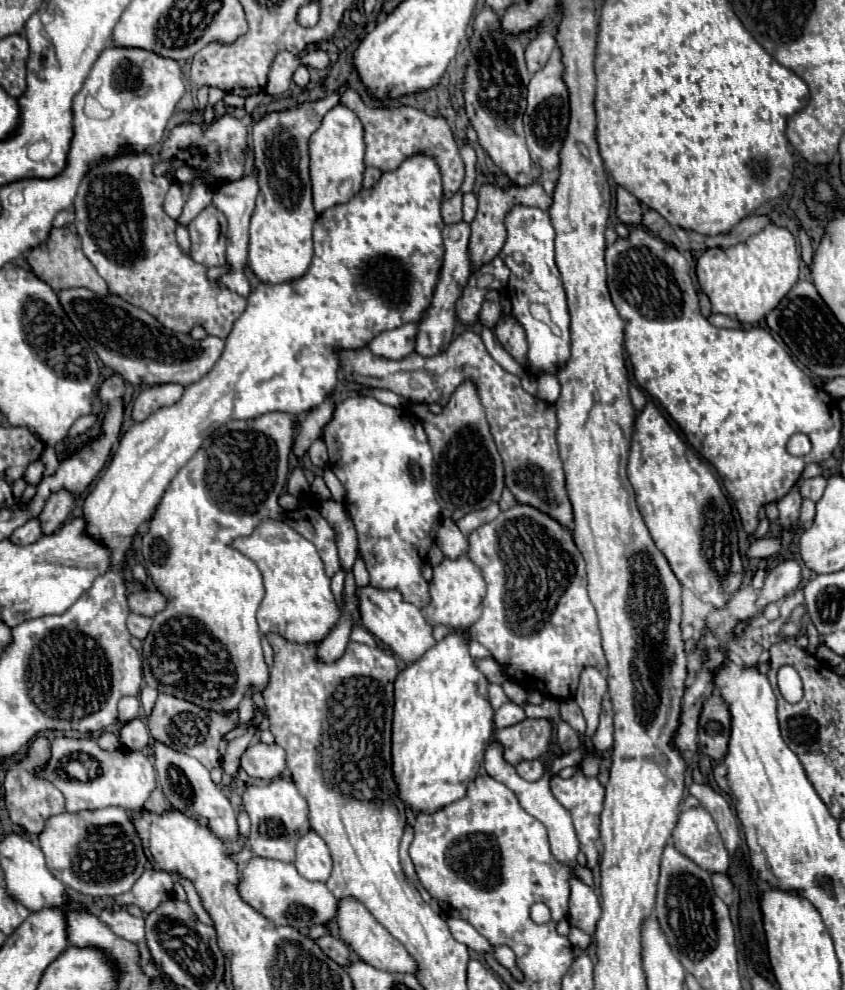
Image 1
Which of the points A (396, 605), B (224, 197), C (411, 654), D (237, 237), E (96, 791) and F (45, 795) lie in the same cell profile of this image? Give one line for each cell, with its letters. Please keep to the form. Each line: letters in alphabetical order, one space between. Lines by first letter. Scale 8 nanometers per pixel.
A C
B D
E
F

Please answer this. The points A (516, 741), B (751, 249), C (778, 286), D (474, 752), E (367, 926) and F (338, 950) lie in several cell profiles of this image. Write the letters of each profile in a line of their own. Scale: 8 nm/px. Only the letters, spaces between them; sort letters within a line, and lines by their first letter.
A
B C
D
E
F

